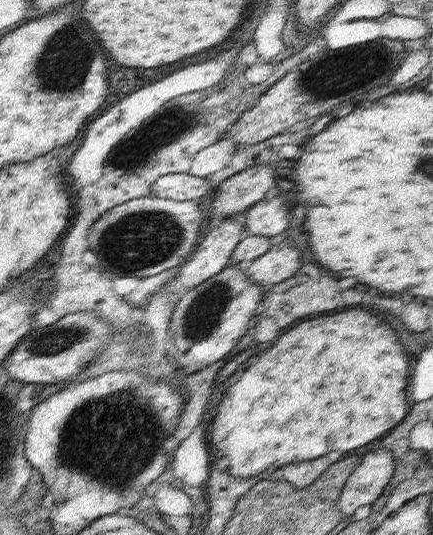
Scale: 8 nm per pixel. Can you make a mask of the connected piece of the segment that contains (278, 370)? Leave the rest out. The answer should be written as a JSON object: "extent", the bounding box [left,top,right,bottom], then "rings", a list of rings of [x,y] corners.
{"extent":[211,308,410,478],"rings":[[[351,308],[333,316],[323,316],[323,318],[315,318],[315,320],[307,320],[297,324],[295,328],[291,328],[287,334],[283,334],[275,346],[271,346],[265,354],[259,356],[259,360],[249,366],[243,376],[239,378],[237,384],[233,384],[227,392],[223,395],[222,402],[218,405],[218,412],[214,417],[212,423],[213,430],[211,430],[211,442],[215,444],[216,448],[221,450],[222,456],[229,460],[228,471],[231,476],[235,478],[249,478],[265,472],[269,466],[277,468],[283,467],[292,462],[301,462],[305,460],[313,460],[331,452],[331,450],[339,450],[341,452],[349,452],[355,450],[360,446],[365,446],[367,442],[391,432],[391,428],[395,428],[410,411],[409,402],[407,402],[407,358],[403,352],[403,346],[397,342],[397,334],[395,330],[379,320],[377,316],[371,316],[367,310],[363,308]]]}

